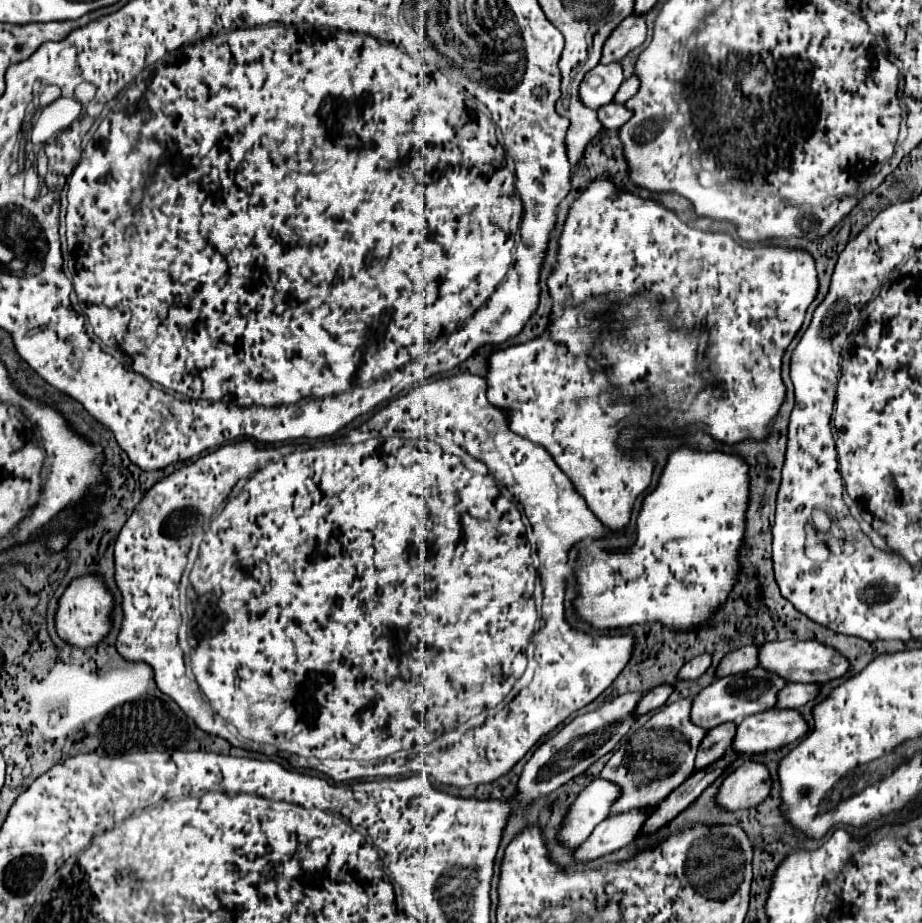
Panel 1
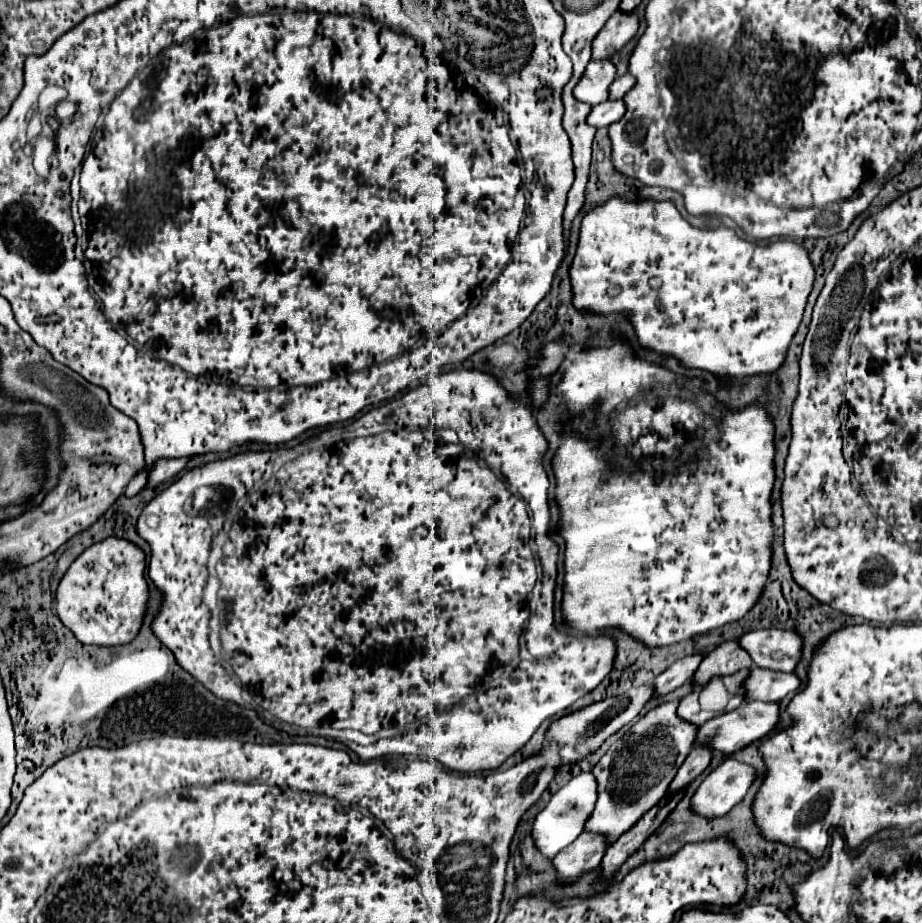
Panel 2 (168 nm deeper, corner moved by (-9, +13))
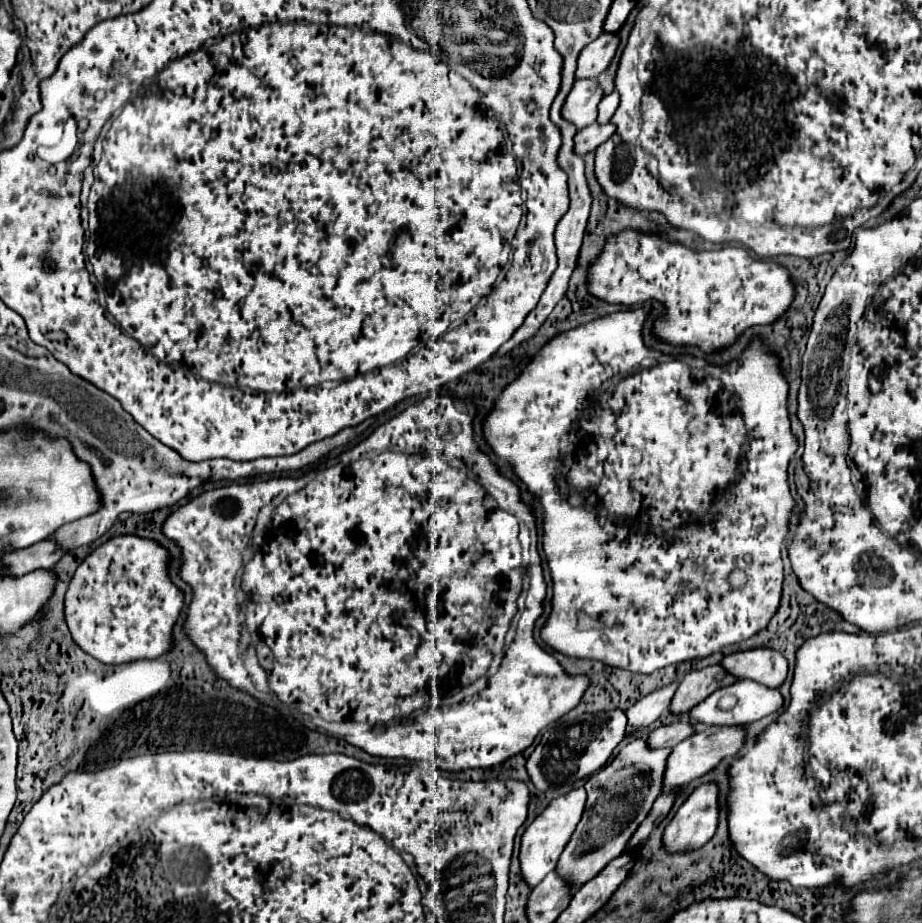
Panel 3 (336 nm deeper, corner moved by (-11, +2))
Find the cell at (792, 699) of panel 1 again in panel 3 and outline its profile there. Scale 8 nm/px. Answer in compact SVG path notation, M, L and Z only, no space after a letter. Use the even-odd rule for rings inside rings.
M750 679L736 681L734 685L718 689L714 695L710 695L706 701L696 705L690 711L690 717L694 721L706 723L706 725L748 725L754 721L760 721L766 715L772 715L784 707L784 697L778 689L766 687L762 683L754 683Z

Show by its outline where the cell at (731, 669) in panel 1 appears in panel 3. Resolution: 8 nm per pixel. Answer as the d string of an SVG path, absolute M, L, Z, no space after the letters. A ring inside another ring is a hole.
M710 665L706 669L690 671L684 677L684 681L680 683L670 709L674 713L690 711L698 703L702 703L708 695L712 695L716 689L728 687L728 685L732 685L736 681L738 679L734 675L730 675L722 665Z

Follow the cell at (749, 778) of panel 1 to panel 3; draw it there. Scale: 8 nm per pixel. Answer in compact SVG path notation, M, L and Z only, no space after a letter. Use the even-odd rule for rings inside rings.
M710 781L710 783L702 783L698 789L692 791L692 795L684 801L684 805L676 811L674 819L668 823L666 831L664 831L664 847L666 851L674 853L674 851L690 851L690 849L698 849L704 843L708 843L716 829L718 829L718 815L720 815L720 807L718 807L718 783Z

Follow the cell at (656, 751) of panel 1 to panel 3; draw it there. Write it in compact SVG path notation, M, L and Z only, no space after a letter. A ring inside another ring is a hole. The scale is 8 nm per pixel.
M644 735L626 743L610 763L606 763L598 773L588 777L584 785L588 801L582 821L578 823L572 839L562 851L562 857L556 867L562 877L570 877L574 881L574 889L596 877L612 859L626 851L626 845L632 839L634 831L646 819L652 809L652 803L662 793L670 753L670 747L650 749L648 735Z

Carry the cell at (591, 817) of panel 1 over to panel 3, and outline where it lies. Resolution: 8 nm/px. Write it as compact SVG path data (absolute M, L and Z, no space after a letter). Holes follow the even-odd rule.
M576 787L560 797L556 797L544 811L540 817L536 817L524 837L522 837L522 847L520 847L520 867L522 867L522 877L530 887L536 887L552 869L556 869L558 857L562 855L562 849L566 847L566 843L570 841L570 835L574 833L576 825L582 819L586 807L586 789L584 787Z

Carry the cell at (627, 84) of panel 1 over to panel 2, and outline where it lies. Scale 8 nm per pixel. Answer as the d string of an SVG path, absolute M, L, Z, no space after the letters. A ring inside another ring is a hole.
M624 74L624 76L620 76L620 78L616 78L616 82L612 82L612 86L610 86L610 100L620 100L632 86L636 84L636 78L634 76L630 76L630 74Z

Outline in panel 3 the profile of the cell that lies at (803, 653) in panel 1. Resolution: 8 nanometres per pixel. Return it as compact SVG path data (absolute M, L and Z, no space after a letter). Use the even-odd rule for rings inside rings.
M746 649L726 655L722 667L738 679L752 679L766 687L780 687L786 679L788 661L774 649Z

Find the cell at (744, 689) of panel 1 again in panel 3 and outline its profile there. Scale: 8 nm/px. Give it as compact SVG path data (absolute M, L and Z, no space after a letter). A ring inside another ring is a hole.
M678 721L678 723L670 723L670 725L662 725L658 729L654 729L648 737L650 747L652 749L662 749L662 747L674 747L680 741L684 741L686 737L696 733L696 721Z

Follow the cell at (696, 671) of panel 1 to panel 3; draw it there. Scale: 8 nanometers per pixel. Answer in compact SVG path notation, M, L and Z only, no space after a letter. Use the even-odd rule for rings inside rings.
M674 681L674 683L670 683L670 685L662 687L662 689L656 689L650 695L636 701L626 711L628 731L634 733L634 731L640 731L640 729L646 729L648 725L652 725L670 707L676 689L678 689L678 681Z

